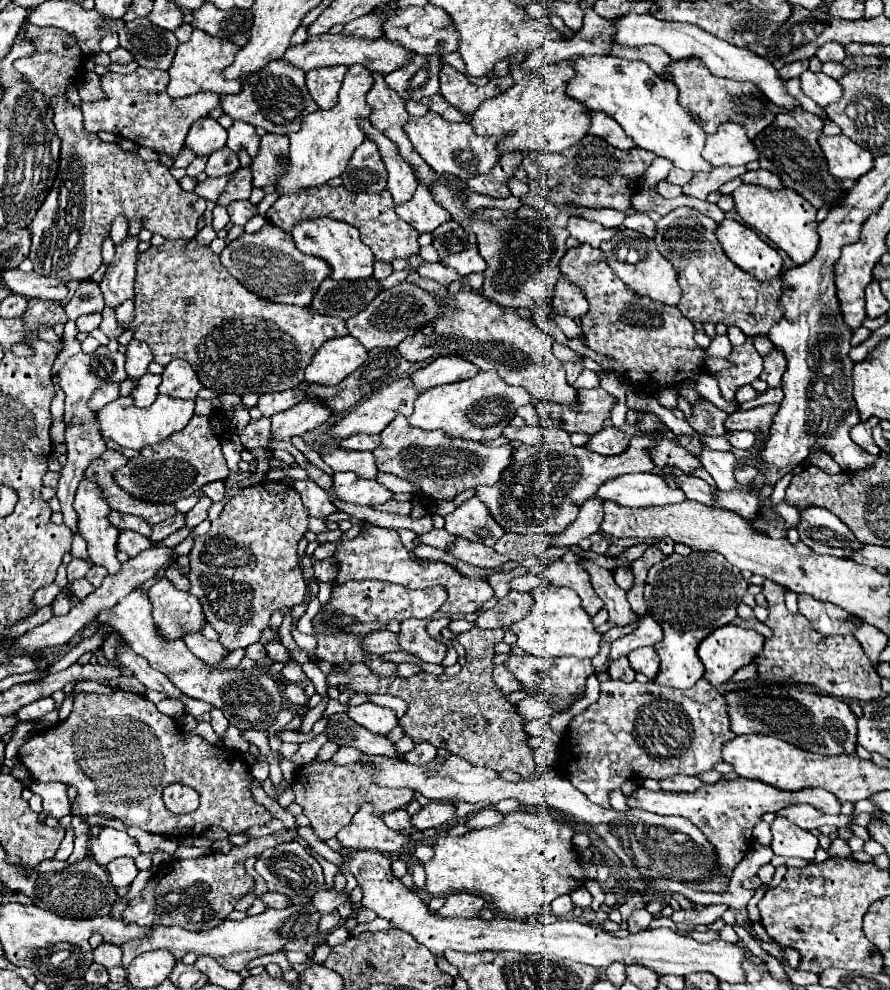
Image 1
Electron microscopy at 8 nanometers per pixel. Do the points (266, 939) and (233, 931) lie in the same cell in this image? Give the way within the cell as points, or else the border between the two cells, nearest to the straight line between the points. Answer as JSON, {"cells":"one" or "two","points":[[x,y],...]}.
{"cells":"one","points":[[251,930]]}

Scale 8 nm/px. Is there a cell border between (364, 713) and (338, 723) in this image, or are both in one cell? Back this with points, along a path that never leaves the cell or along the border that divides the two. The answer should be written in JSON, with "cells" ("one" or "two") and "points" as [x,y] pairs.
{"cells":"two","points":[[347,711],[347,714],[357,724],[370,730],[373,734],[388,735]]}

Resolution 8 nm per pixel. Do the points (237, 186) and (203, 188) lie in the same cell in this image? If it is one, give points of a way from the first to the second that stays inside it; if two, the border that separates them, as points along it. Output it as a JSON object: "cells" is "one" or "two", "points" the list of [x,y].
{"cells":"two","points":[[216,203],[218,202],[218,199],[221,197],[221,194],[224,192],[227,182],[231,179],[231,175]]}

